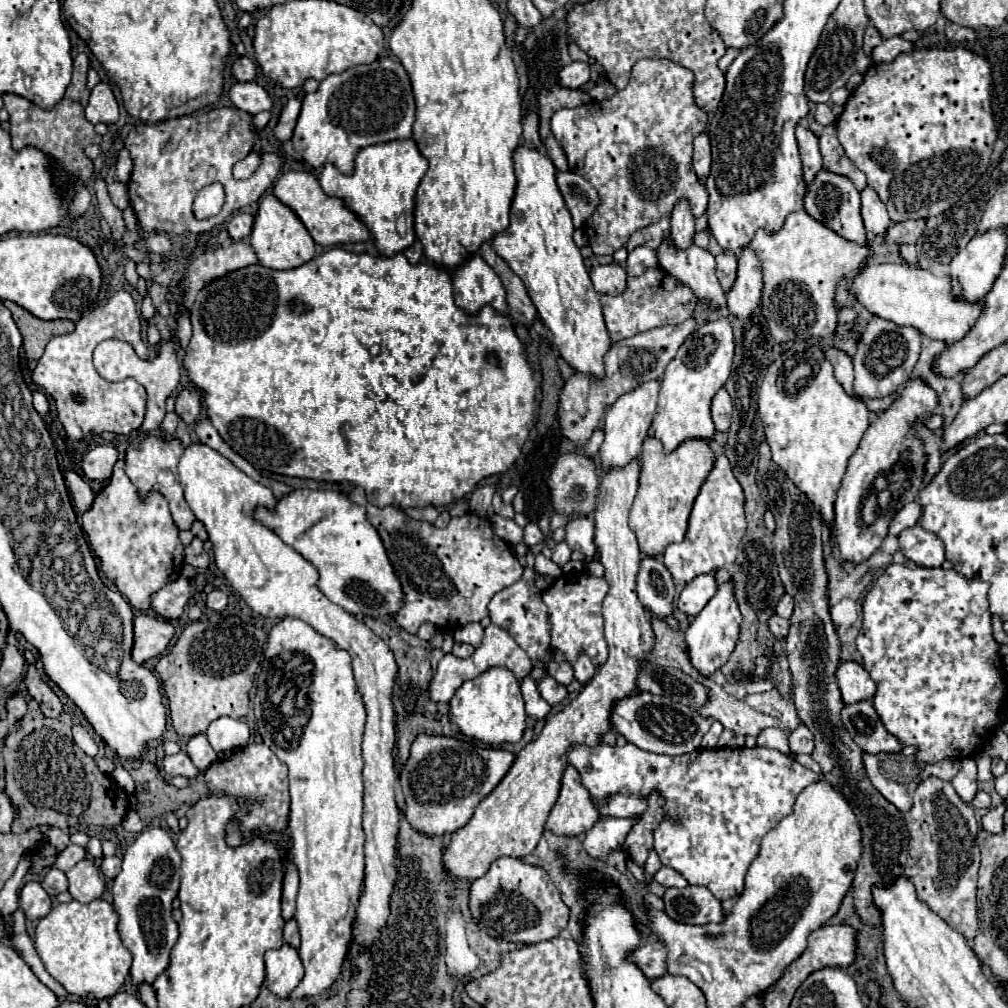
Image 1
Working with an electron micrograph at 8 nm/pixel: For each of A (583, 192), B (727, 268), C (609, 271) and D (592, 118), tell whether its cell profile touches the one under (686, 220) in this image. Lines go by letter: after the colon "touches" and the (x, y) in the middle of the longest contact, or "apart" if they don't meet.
A: apart
B: apart
C: apart
D: touches (687, 204)

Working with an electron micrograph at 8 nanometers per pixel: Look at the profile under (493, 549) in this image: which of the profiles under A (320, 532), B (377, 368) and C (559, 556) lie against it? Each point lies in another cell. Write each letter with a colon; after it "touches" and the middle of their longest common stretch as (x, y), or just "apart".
A: touches (385, 551)
B: touches (376, 504)
C: apart

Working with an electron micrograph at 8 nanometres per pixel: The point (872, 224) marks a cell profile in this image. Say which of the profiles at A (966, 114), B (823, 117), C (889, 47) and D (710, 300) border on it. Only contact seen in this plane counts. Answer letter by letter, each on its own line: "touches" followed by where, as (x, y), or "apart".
A: touches (881, 202)
B: apart
C: apart
D: apart

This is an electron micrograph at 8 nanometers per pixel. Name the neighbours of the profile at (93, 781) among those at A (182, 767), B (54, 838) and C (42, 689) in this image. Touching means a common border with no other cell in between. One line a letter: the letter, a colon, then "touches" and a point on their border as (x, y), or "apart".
A: apart
B: touches (58, 828)
C: touches (41, 709)

